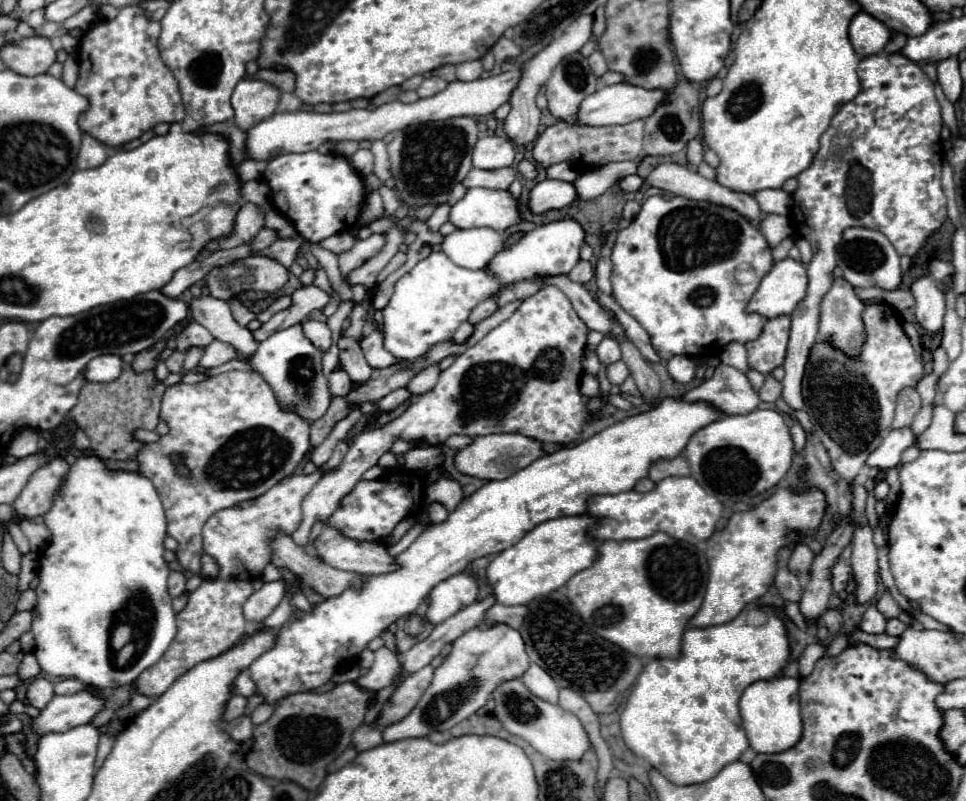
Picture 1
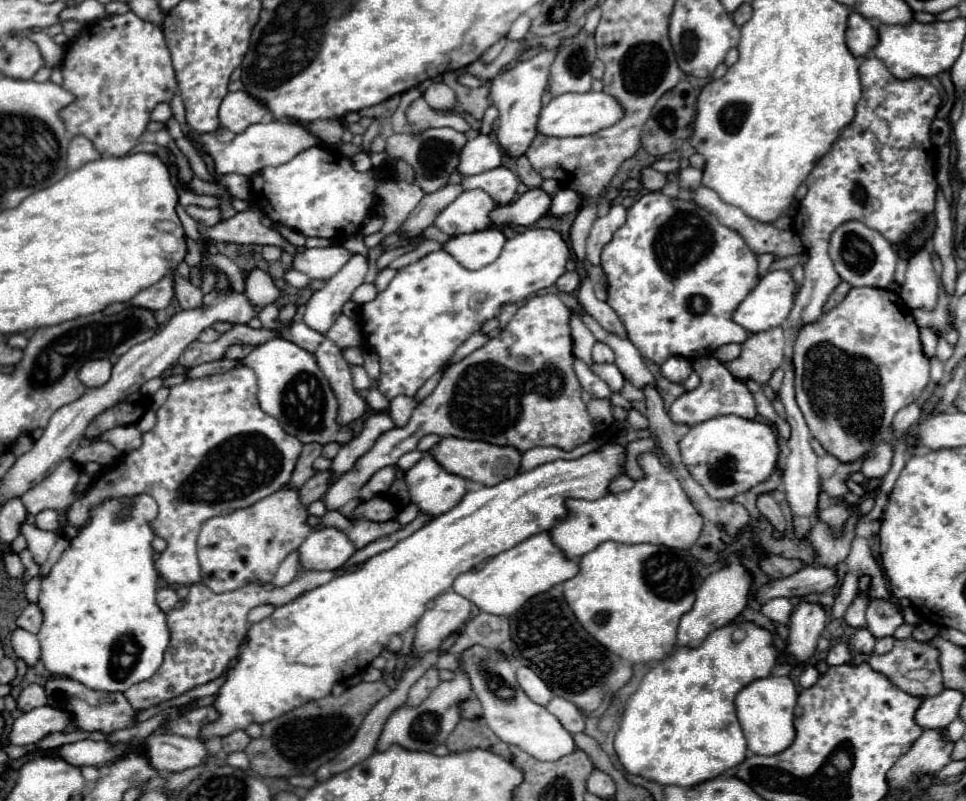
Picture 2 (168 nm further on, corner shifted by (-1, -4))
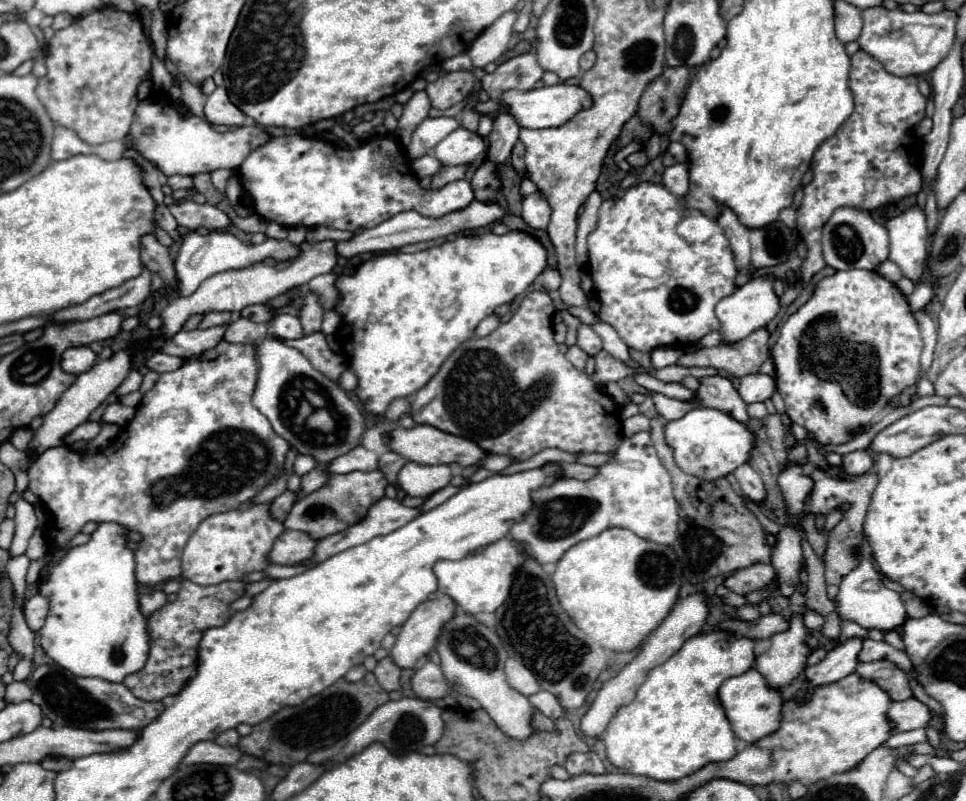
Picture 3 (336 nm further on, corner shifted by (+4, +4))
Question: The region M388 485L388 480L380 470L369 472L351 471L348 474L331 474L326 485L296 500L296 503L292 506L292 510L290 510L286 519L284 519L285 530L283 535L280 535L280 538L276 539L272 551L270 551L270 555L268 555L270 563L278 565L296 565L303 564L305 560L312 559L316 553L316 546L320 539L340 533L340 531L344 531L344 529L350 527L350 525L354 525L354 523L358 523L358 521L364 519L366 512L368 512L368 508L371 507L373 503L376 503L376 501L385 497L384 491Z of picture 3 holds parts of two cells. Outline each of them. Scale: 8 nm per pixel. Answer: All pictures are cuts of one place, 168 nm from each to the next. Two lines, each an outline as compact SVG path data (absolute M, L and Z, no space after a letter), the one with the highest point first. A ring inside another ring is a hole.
M351 471L348 474L331 474L326 485L299 498L284 519L285 530L306 531L314 539L329 537L344 531L350 525L364 519L368 508L385 497L384 491L389 485L382 471Z
M284 530L283 535L276 539L270 551L270 563L278 565L303 564L312 559L316 553L319 539L312 538L306 531Z

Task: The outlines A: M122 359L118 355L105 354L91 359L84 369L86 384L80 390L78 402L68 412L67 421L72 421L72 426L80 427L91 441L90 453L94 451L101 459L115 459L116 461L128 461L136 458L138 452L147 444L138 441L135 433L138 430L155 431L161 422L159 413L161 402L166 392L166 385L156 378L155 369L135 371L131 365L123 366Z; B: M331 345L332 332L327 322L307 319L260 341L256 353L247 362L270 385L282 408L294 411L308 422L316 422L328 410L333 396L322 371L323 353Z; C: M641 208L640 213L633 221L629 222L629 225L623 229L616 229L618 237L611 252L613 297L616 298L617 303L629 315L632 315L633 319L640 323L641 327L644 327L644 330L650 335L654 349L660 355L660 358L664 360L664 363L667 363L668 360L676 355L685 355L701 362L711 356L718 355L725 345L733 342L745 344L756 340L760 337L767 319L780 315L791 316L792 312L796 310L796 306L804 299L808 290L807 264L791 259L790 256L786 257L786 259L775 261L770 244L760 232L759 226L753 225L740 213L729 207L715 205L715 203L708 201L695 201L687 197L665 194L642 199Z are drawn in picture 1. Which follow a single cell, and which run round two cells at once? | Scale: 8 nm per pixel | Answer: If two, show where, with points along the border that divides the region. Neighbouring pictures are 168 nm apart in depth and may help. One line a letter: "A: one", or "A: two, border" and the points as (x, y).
A: two, border (124, 367), (114, 380), (109, 382), (87, 382)
B: two, border (302, 324), (303, 334), (322, 353)
C: two, border (775, 261), (760, 280), (746, 306), (748, 310), (760, 314), (766, 320)

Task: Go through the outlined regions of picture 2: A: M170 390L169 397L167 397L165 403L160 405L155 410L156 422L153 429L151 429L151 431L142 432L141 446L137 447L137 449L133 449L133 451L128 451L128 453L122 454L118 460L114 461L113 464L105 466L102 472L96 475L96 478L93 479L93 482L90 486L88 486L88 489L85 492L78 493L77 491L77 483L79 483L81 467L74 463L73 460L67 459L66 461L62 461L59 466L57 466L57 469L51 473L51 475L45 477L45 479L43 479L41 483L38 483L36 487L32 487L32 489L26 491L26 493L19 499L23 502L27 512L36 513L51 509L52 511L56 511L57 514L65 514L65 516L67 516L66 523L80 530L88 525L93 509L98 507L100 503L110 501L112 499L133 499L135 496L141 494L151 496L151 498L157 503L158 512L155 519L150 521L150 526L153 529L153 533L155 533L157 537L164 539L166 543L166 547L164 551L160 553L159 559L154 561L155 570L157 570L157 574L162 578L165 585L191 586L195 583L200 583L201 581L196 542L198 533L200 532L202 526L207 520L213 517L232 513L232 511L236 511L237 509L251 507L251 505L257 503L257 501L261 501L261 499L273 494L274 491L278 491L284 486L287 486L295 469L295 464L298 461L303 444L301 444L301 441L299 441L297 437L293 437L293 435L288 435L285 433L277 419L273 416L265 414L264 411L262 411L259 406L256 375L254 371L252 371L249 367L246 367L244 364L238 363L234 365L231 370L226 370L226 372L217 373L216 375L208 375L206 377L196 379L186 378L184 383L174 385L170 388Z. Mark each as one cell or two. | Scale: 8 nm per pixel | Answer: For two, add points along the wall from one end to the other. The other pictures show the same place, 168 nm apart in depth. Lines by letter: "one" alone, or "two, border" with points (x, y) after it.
A: one

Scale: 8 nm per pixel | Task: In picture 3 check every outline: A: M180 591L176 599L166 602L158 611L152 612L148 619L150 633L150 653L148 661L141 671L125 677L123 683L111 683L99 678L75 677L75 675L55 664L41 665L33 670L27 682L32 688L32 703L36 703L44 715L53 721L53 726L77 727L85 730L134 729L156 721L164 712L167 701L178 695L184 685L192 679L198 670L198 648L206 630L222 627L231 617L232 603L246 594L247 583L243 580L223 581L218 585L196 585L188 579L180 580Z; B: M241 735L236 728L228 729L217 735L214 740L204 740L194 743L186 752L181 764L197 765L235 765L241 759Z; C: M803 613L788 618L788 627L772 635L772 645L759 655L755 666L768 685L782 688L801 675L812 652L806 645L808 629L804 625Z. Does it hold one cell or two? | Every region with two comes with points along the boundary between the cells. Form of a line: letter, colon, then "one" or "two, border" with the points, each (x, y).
A: two, border (123, 683), (138, 698), (148, 701), (165, 700)
B: two, border (212, 740), (222, 745), (239, 746)
C: one

